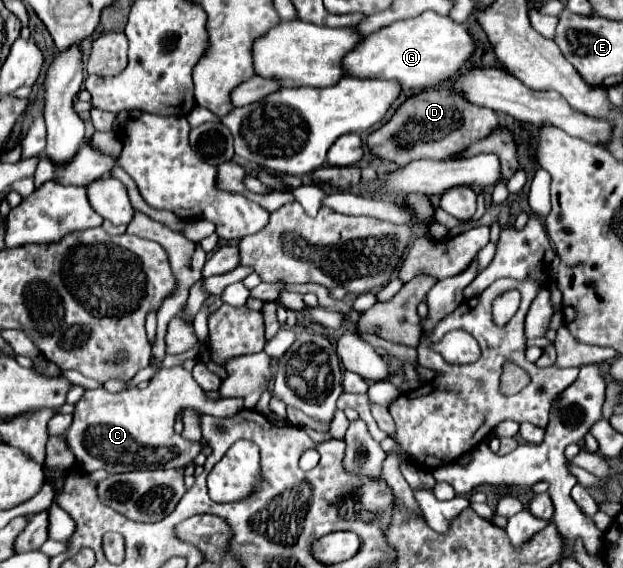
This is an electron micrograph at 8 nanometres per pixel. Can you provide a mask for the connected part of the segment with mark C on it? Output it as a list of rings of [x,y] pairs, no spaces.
[[[184,365],[162,369],[148,387],[108,393],[104,389],[88,389],[74,405],[74,419],[64,439],[74,453],[78,467],[84,471],[104,469],[108,475],[126,471],[148,471],[168,465],[168,469],[182,469],[200,453],[202,443],[190,443],[174,433],[174,421],[182,408],[195,408],[203,414],[231,417],[244,409],[242,398],[211,400]]]

